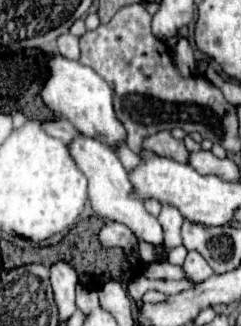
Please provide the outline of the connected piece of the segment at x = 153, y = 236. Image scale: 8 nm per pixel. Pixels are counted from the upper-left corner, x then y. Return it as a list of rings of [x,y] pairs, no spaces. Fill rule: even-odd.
[[[78,134],[68,144],[68,150],[70,150],[70,156],[76,162],[76,166],[88,178],[88,190],[90,190],[88,200],[92,204],[92,210],[102,218],[110,218],[114,222],[126,224],[136,234],[138,240],[150,242],[160,250],[162,248],[162,226],[152,214],[146,212],[146,208],[144,208],[144,204],[140,200],[130,196],[132,184],[128,180],[128,174],[126,174],[122,162],[118,160],[116,152],[108,144],[100,142],[98,138],[90,138],[90,136],[84,136],[84,134]]]

